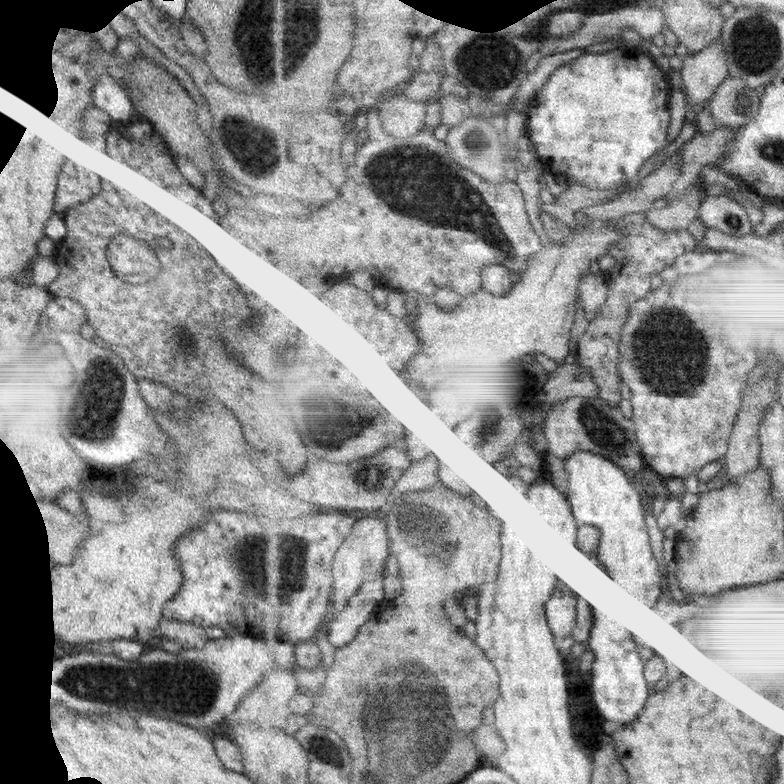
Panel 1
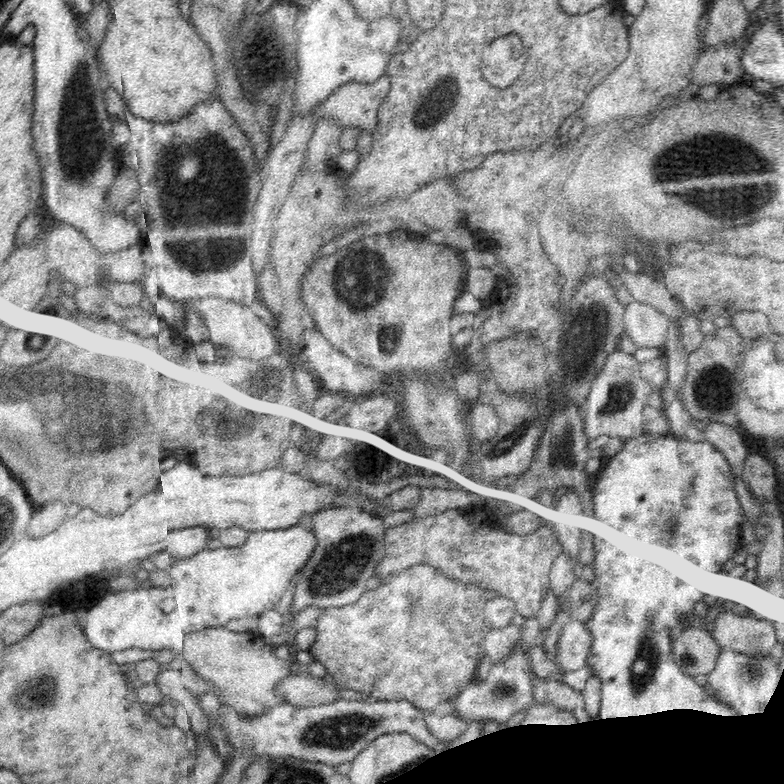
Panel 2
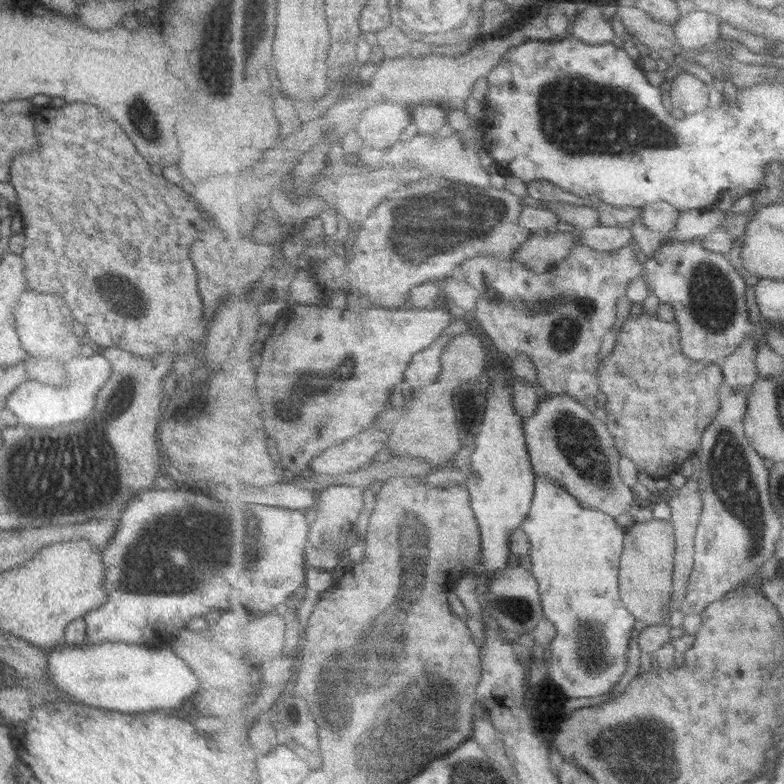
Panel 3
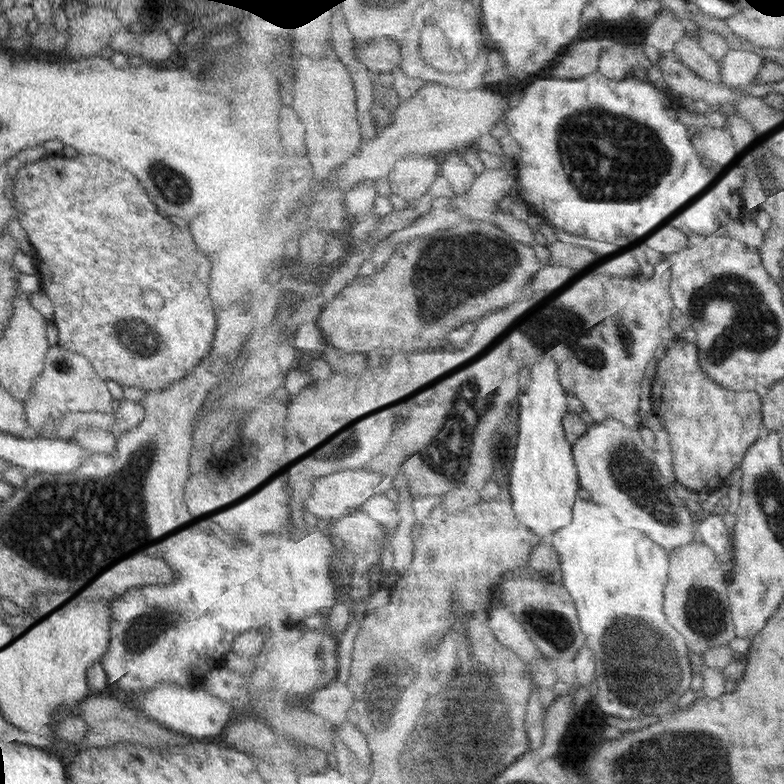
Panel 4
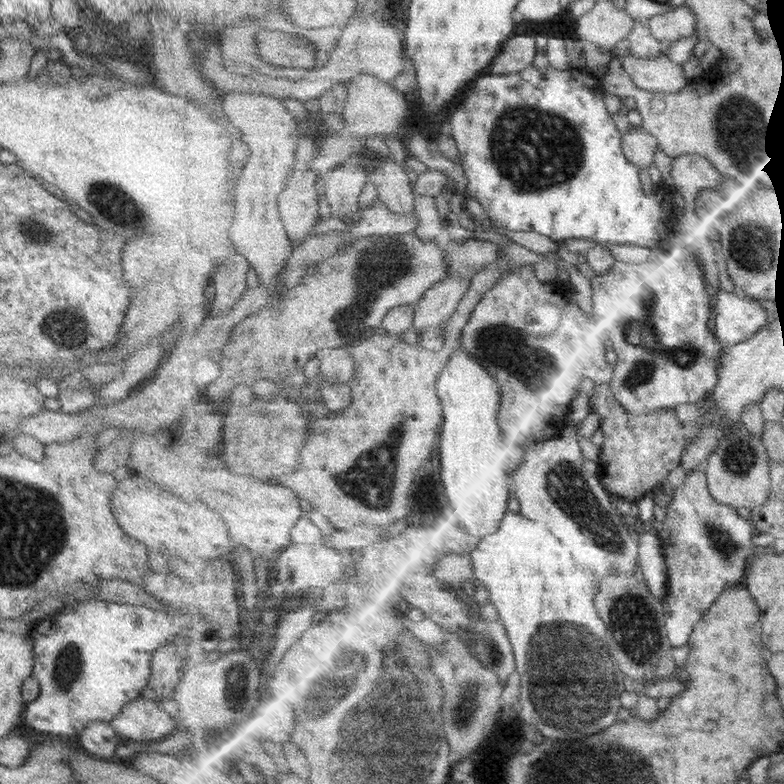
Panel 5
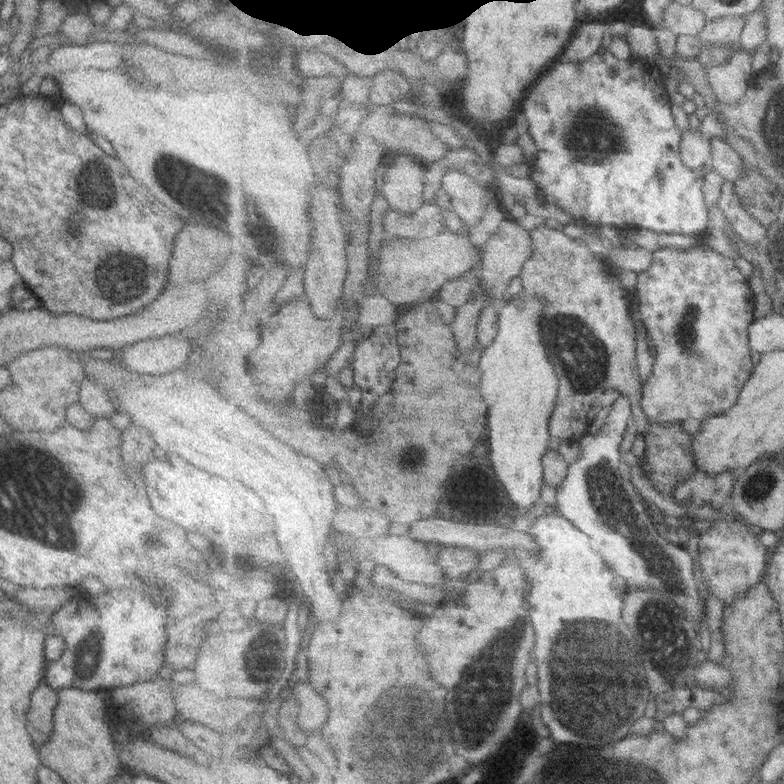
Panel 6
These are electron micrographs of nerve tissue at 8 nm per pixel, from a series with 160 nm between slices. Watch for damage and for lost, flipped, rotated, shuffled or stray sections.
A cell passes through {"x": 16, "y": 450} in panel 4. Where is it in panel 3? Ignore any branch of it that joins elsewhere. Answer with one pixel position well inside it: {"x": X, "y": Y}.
{"x": 40, "y": 406}

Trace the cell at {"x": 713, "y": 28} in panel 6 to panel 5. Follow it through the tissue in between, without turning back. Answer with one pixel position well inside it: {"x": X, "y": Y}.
{"x": 682, "y": 23}

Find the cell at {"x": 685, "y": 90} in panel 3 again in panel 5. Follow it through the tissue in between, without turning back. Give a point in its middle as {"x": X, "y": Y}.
{"x": 640, "y": 147}

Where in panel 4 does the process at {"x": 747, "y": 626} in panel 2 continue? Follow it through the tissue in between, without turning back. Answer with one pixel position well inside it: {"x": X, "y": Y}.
{"x": 739, "y": 69}

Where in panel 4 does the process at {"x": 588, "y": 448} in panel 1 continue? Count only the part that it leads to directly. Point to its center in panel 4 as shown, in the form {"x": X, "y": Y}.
{"x": 619, "y": 471}

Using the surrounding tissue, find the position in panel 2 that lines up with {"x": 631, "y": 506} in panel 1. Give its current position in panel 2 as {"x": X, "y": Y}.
{"x": 277, "y": 584}

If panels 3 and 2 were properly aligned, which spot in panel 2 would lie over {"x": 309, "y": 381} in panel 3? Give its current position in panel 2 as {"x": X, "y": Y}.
{"x": 374, "y": 290}

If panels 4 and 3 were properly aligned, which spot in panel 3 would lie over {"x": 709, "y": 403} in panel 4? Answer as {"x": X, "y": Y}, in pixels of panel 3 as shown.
{"x": 672, "y": 391}

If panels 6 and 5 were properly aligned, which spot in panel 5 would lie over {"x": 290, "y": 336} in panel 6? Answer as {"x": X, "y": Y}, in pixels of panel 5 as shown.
{"x": 245, "y": 364}

